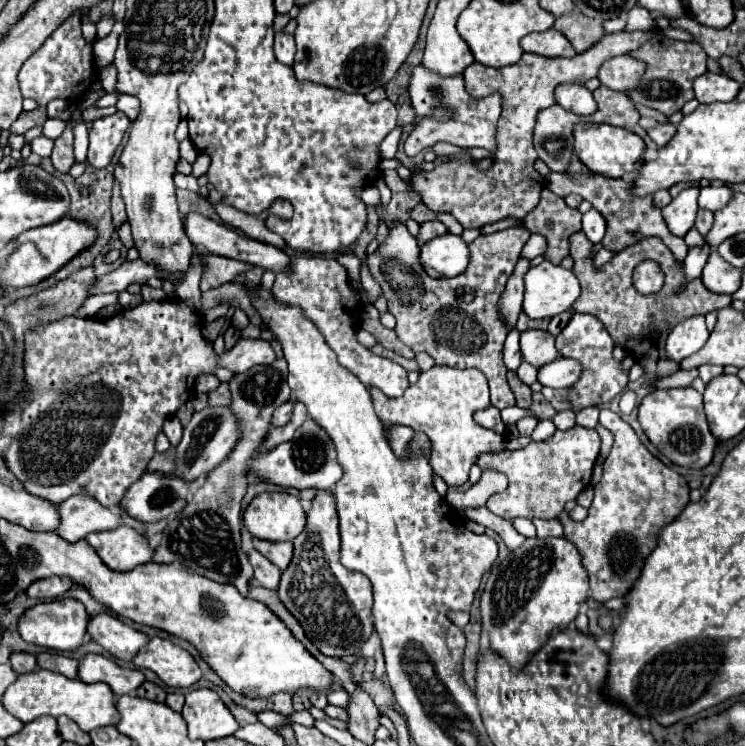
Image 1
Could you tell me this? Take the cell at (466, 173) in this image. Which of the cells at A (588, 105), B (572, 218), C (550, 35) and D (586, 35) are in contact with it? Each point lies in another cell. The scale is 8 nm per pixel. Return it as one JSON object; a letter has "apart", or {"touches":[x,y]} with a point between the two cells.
{"A":{"touches":[564,83]},"B":{"touches":[536,203]},"C":{"touches":[550,56]},"D":{"touches":[592,44]}}

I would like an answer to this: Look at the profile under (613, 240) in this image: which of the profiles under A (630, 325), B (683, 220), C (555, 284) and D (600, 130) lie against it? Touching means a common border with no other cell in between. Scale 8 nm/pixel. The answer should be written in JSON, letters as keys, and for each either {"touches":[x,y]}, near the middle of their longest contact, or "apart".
{"A":{"touches":[660,240]},"B":{"touches":[668,227]},"C":"apart","D":{"touches":[608,175]}}

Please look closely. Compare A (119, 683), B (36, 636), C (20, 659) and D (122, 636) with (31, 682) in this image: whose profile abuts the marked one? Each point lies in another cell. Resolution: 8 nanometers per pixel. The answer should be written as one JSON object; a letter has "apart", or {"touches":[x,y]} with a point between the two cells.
{"A":{"touches":[99,682]},"B":"apart","C":{"touches":[27,672]},"D":"apart"}

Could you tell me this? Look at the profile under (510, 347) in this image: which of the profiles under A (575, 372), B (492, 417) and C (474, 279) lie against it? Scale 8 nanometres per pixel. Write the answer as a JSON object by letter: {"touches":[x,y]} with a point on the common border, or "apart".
{"A":"apart","B":"apart","C":{"touches":[502,351]}}

